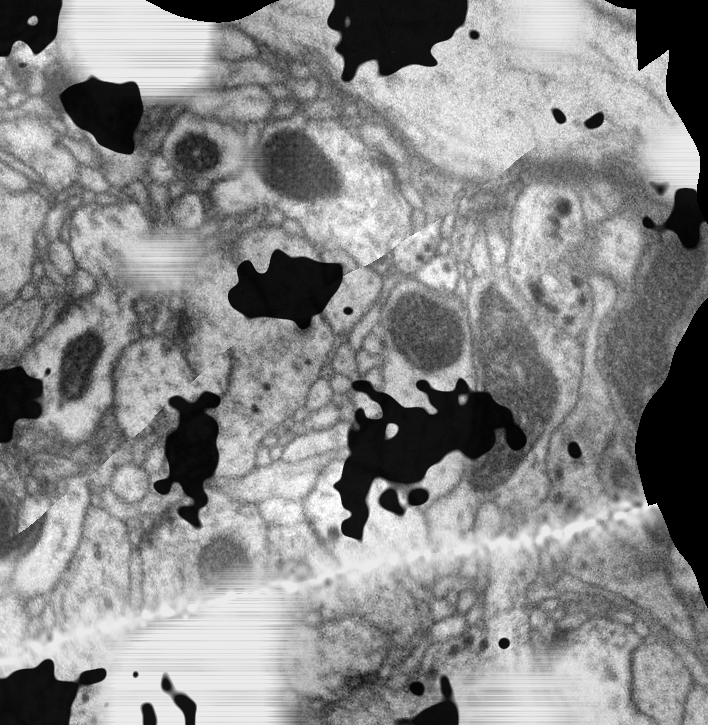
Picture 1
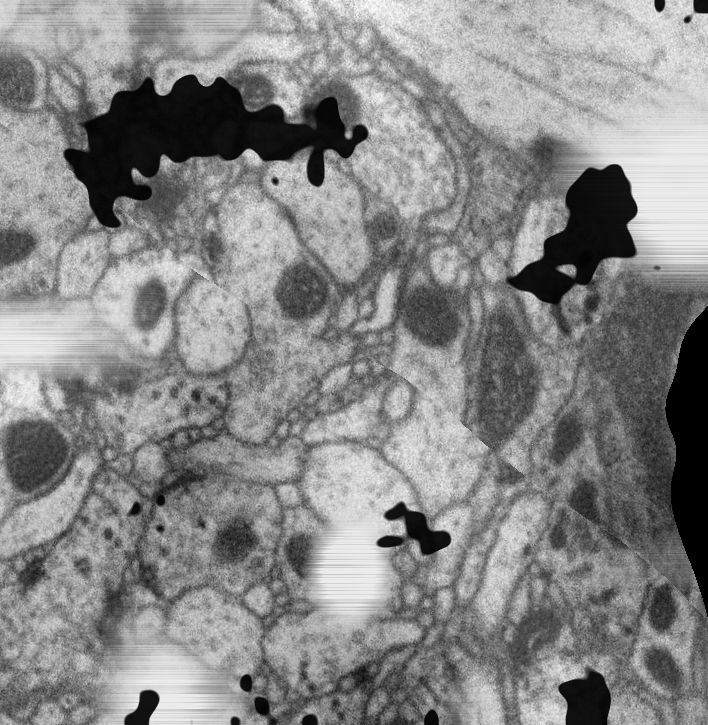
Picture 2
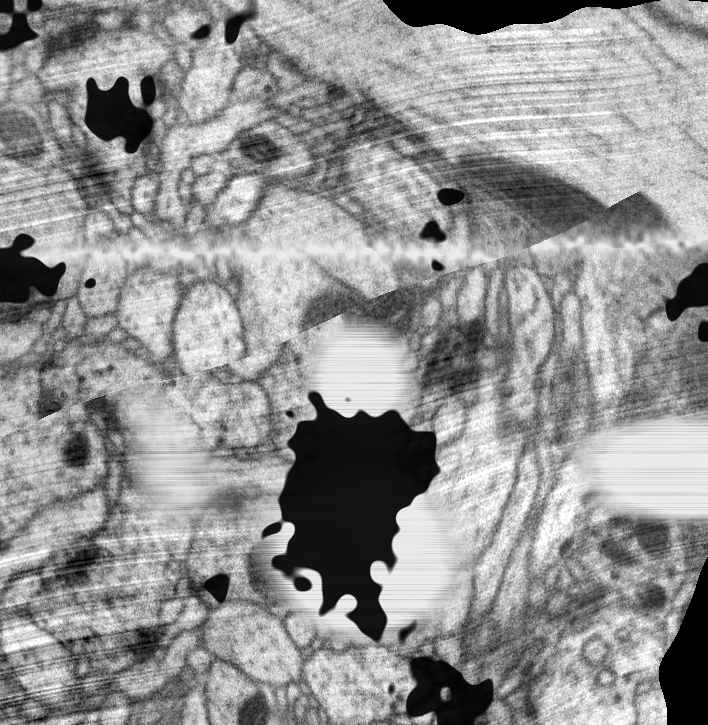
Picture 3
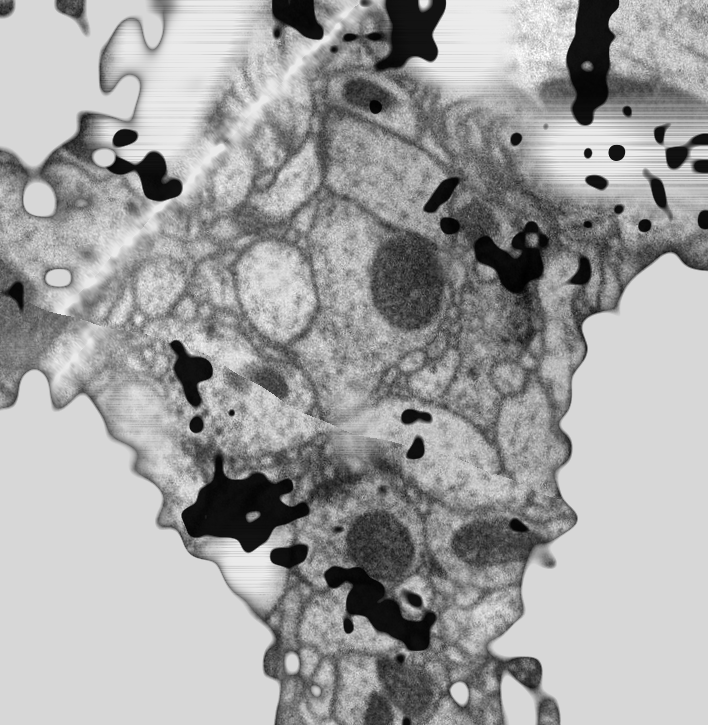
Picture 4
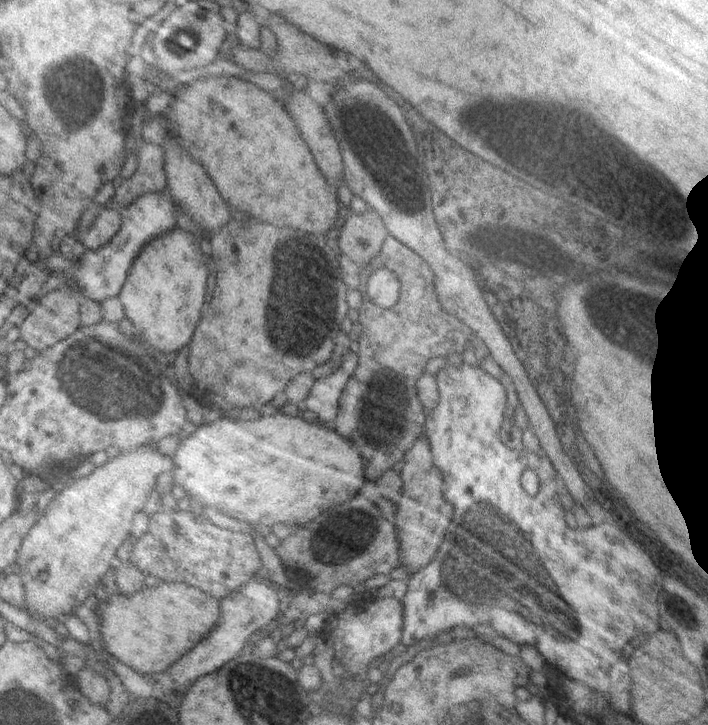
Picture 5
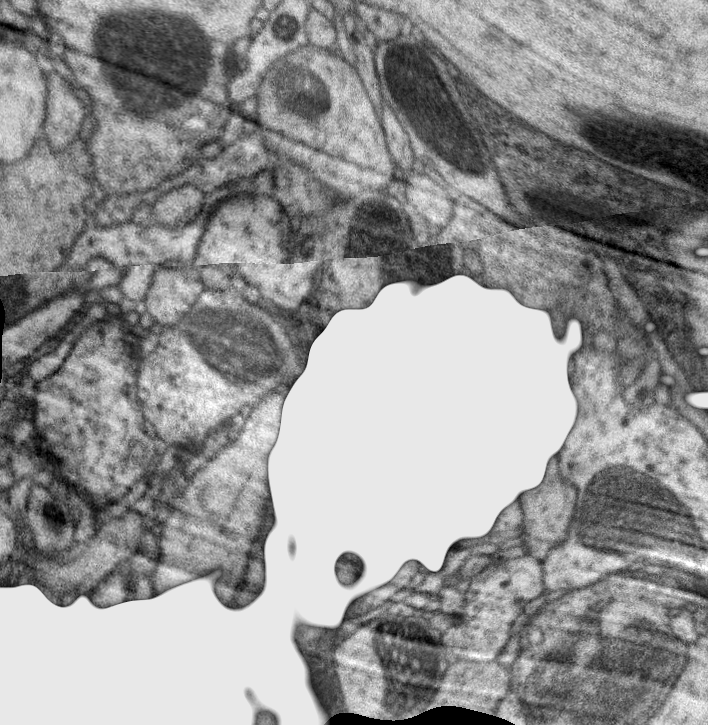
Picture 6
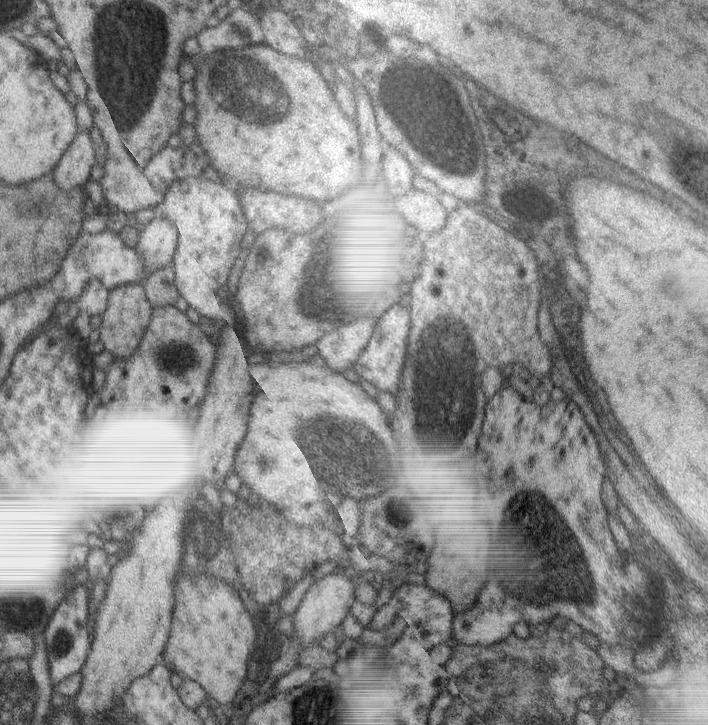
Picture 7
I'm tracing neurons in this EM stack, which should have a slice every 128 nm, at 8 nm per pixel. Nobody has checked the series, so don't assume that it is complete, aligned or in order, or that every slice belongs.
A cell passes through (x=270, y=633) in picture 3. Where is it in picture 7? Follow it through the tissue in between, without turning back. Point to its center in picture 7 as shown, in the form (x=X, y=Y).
(x=211, y=638)

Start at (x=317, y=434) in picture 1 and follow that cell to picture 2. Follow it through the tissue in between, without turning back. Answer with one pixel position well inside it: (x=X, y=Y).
(x=360, y=420)

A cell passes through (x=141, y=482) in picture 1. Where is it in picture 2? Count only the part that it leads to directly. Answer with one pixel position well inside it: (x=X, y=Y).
(x=150, y=464)

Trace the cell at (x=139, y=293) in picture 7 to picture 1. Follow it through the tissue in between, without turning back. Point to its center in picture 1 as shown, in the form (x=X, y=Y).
(x=14, y=329)

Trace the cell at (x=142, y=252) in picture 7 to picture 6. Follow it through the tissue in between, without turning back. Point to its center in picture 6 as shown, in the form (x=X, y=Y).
(x=180, y=206)

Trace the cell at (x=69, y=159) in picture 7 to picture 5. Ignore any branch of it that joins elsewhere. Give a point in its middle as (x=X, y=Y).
(x=5, y=146)

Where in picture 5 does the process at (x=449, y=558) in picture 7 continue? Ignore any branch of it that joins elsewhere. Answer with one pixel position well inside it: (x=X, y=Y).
(x=424, y=519)

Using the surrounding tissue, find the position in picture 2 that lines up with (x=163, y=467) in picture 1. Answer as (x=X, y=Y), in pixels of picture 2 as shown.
(x=185, y=436)

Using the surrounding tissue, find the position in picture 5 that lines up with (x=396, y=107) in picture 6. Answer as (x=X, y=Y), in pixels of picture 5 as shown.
(x=336, y=147)

